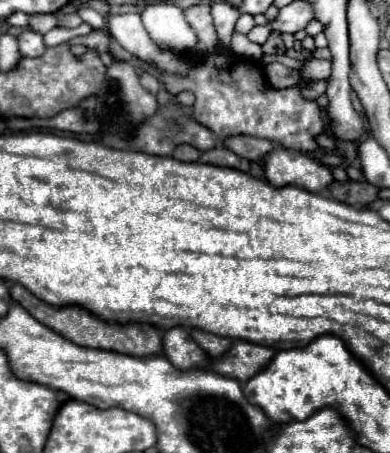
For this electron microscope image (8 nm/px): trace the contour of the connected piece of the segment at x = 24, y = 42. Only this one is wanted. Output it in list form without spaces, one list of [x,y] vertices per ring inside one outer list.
[[[23,30],[17,36],[19,42],[19,52],[23,58],[37,58],[45,52],[45,44],[43,44],[43,36],[33,32],[33,30]]]

